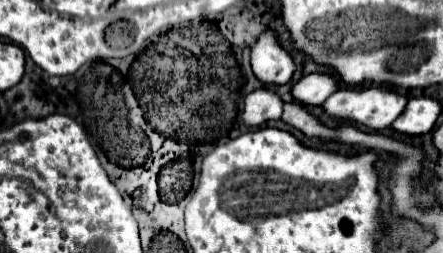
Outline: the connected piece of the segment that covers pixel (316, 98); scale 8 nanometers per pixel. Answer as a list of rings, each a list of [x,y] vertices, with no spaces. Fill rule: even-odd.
[[[313,72],[303,76],[293,86],[293,98],[305,106],[321,106],[333,92],[337,92],[339,80],[327,72]]]

